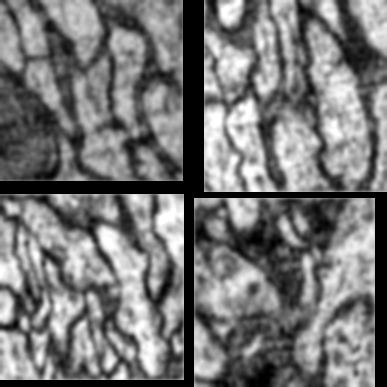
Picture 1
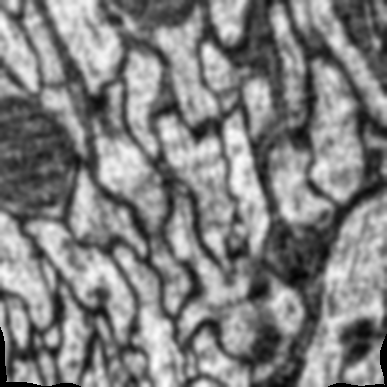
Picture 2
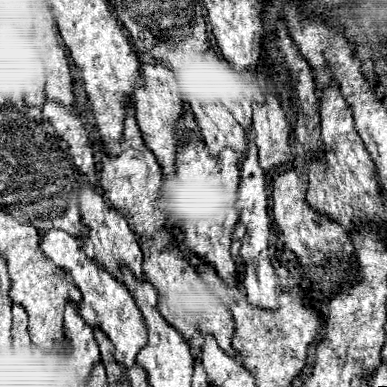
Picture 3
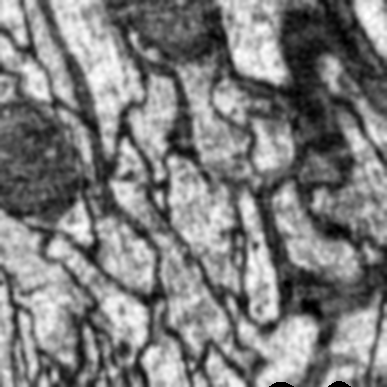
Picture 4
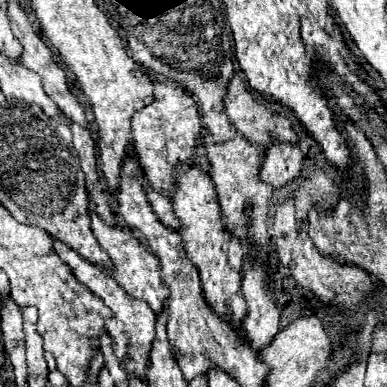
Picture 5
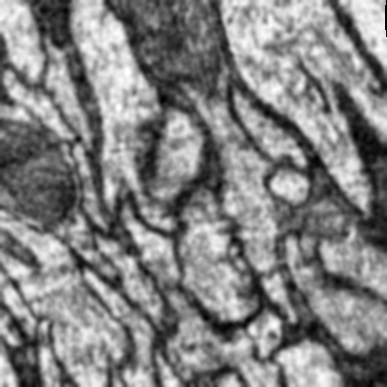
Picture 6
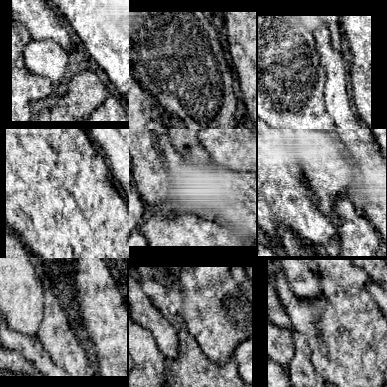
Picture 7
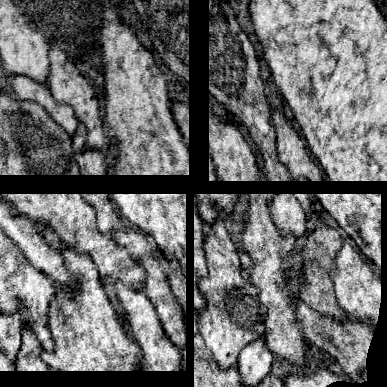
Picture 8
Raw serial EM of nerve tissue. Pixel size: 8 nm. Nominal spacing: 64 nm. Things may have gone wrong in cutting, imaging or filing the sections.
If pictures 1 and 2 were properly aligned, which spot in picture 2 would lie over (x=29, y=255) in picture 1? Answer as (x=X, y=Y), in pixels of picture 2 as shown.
(x=39, y=263)

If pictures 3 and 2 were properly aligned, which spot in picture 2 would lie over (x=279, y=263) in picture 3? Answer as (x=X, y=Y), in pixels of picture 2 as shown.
(x=280, y=264)

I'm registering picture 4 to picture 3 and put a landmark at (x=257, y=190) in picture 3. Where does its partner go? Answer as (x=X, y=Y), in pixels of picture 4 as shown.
(x=251, y=186)

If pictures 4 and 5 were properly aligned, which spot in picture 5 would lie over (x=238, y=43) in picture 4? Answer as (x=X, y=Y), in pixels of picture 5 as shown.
(x=242, y=38)

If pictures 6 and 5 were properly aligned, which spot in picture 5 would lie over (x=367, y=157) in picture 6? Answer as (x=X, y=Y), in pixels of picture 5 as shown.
(x=358, y=142)

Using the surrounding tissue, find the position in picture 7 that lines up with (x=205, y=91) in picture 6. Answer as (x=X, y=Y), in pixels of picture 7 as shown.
(x=202, y=113)

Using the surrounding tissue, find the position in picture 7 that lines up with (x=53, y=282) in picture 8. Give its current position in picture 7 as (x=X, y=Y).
(x=331, y=297)

